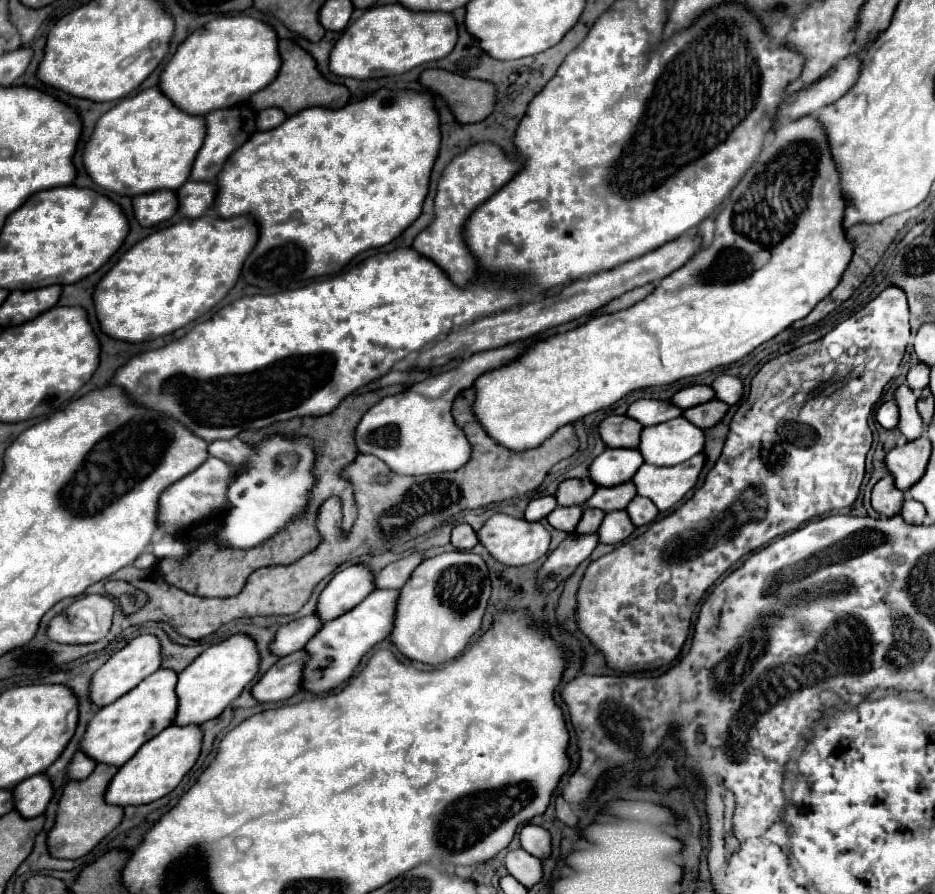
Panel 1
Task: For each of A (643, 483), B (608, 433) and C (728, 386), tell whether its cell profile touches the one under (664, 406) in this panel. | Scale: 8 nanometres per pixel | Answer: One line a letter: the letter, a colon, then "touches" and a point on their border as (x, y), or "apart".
A: apart
B: touches (634, 419)
C: apart

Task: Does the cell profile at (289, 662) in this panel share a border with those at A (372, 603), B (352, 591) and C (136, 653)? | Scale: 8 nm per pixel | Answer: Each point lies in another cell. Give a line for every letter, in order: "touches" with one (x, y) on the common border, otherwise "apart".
A: touches (302, 667)
B: apart
C: apart

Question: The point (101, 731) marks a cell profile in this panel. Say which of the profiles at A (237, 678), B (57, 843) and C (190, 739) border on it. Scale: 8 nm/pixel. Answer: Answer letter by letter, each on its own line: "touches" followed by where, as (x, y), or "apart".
A: touches (177, 699)
B: touches (107, 763)
C: touches (144, 743)

